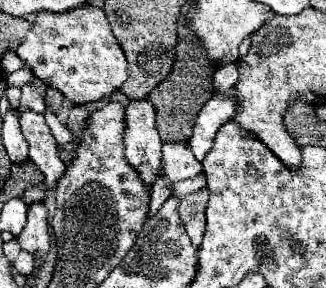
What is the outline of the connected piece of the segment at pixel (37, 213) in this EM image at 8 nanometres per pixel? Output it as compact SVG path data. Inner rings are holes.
M31 204L27 212L27 224L17 236L17 242L23 250L45 258L49 252L49 228L47 228L47 208L45 204Z

